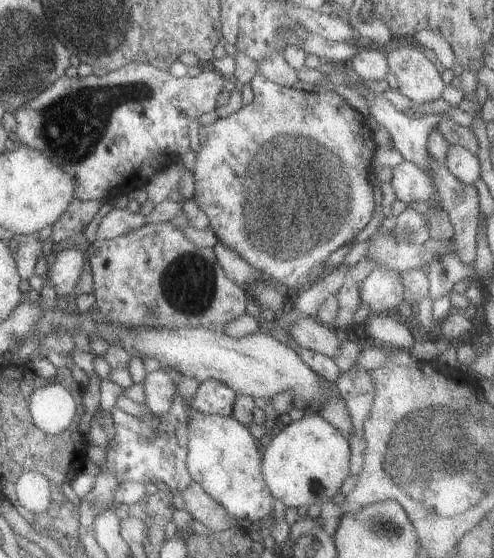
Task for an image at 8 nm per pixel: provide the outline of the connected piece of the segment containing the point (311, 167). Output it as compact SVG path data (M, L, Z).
M256 72L250 79L249 88L251 88L254 95L249 104L241 106L237 112L232 112L229 116L217 119L215 122L211 122L211 124L199 125L197 130L199 150L195 152L193 167L191 168L194 182L193 196L190 201L195 204L196 212L203 212L205 214L208 220L206 228L209 228L215 234L217 242L227 246L229 250L235 252L239 258L245 260L251 268L258 270L272 283L281 282L293 294L301 291L303 288L307 288L310 282L314 282L325 274L324 262L329 254L353 240L359 230L369 222L374 202L371 191L372 186L368 181L368 176L372 169L370 158L373 156L377 144L372 138L372 130L366 124L366 118L353 107L350 107L345 102L345 99L337 95L330 87L327 88L327 91L324 88L320 92L300 91L293 87L279 86L277 83L263 78L261 74Z

